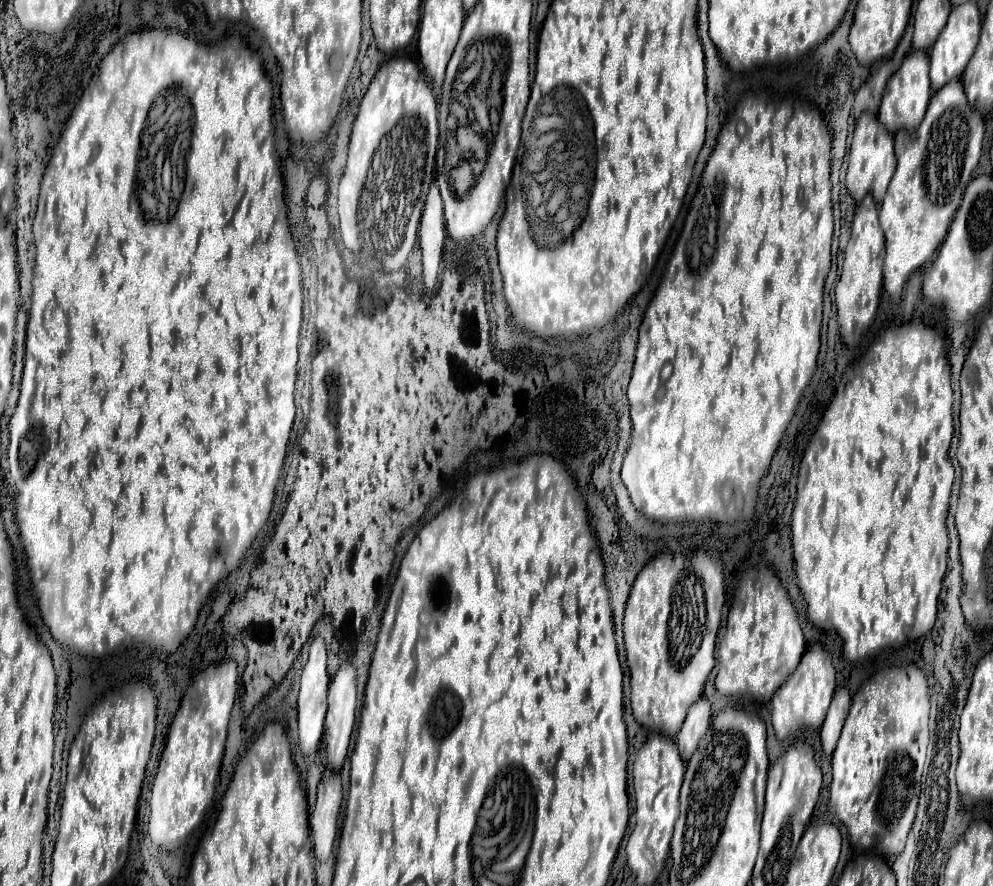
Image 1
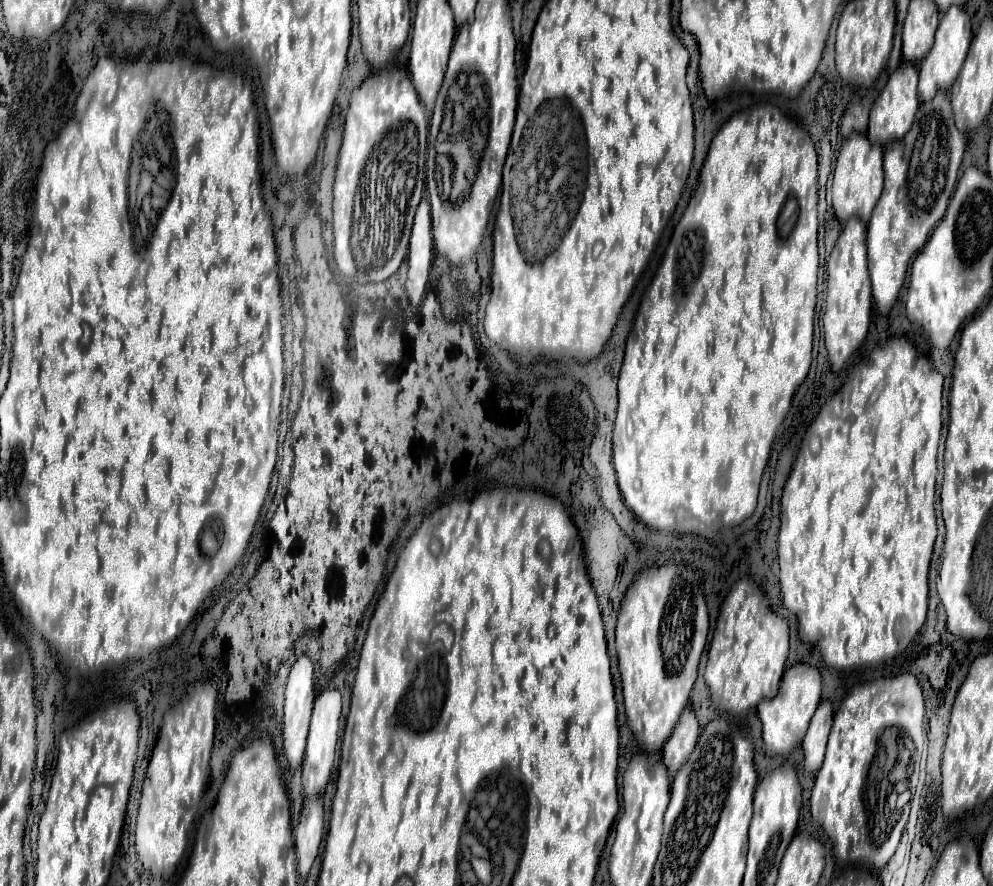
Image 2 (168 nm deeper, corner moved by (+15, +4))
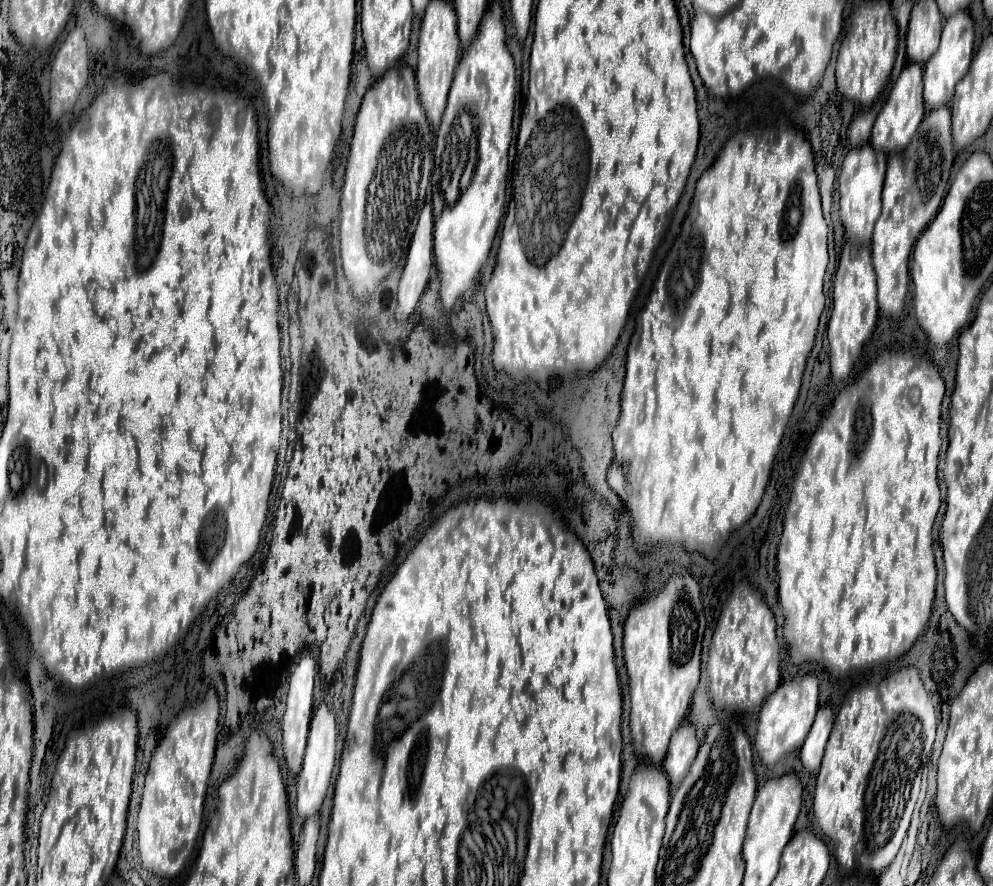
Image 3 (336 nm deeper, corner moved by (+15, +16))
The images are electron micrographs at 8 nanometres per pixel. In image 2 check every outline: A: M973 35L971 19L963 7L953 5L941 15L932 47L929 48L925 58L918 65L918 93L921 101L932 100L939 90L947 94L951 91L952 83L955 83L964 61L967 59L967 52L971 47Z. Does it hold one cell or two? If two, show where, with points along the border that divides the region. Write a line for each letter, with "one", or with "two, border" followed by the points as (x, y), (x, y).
A: one

